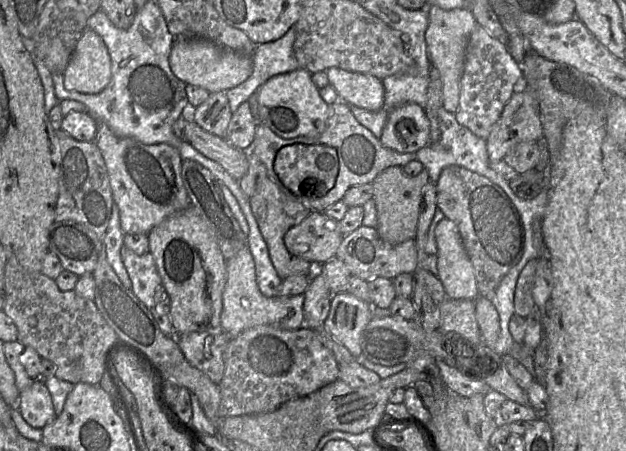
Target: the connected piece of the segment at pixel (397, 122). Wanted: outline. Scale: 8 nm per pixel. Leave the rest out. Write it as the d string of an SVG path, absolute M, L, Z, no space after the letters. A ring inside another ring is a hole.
M404 103L388 115L381 144L400 153L416 153L430 143L430 122L424 108L416 103Z

